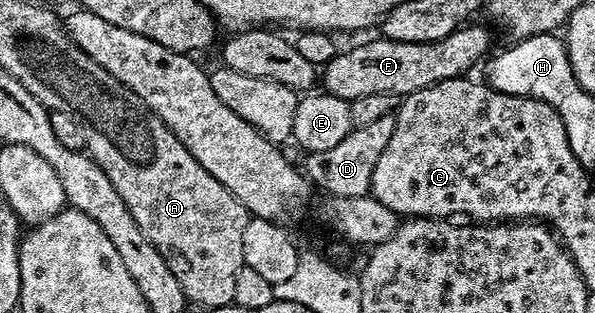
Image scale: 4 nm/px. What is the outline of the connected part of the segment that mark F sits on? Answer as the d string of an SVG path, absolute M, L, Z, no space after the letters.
M472 27L460 28L438 42L394 42L377 38L345 52L343 49L330 63L323 65L323 91L347 101L362 98L365 94L394 94L403 98L426 86L471 73L468 71L480 59L485 59L484 51L488 48L487 30Z

